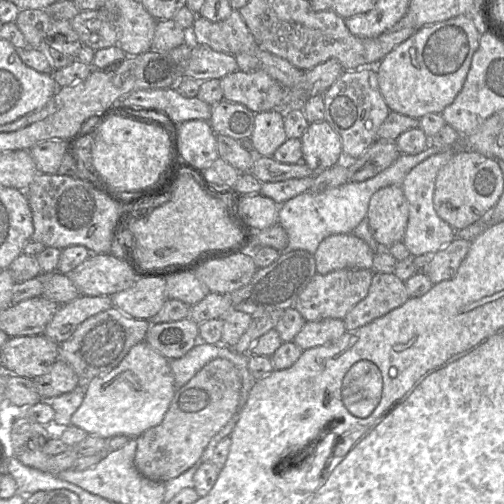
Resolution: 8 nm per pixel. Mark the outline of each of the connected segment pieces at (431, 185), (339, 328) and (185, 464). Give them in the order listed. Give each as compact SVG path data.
M446 150L444 152L431 155L413 167L405 176L401 184L409 210L408 223L402 242L410 252L410 256L435 254L438 250L456 238L455 229L438 216L433 204L437 173L454 155L454 153L455 151L453 150Z
M323 319L305 322L293 342L302 350L335 342L346 332L342 319Z
M224 358L207 363L184 386L177 388L162 422L136 438L134 464L144 477L165 483L192 467L201 457L210 440L239 411L241 378L235 365Z

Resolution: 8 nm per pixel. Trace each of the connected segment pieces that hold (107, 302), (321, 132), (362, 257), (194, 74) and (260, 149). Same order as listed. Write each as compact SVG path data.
M80 295L68 303L59 305L43 335L56 343L66 341L83 321L111 307L113 303L110 296Z
M325 120L310 123L300 140L302 162L315 173L344 161L341 139Z
M353 233L335 234L324 238L313 254L318 274L355 268L371 270L374 252Z
M193 44L184 77L203 82L221 79L236 71L239 68L235 56L214 51L208 46Z
M269 110L256 113L250 139L256 155L273 156L276 149L288 139L284 129L284 111Z

